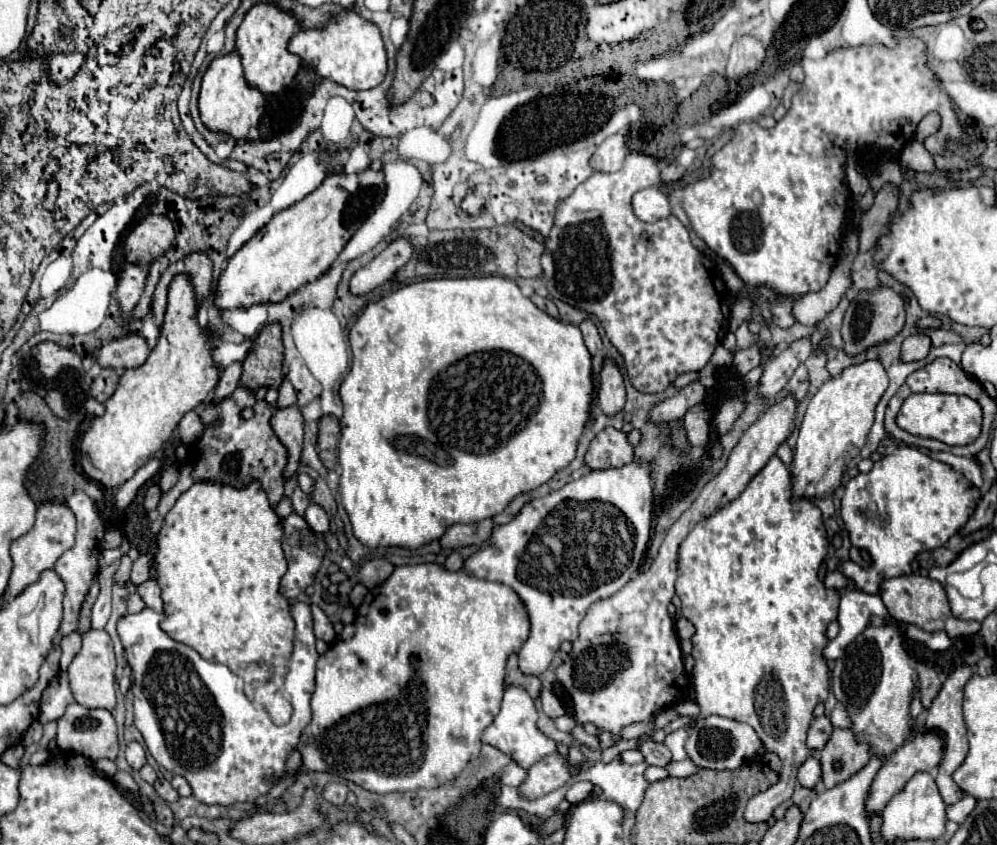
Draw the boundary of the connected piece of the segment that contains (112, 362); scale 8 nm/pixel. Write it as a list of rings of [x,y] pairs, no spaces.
[[[126,334],[122,338],[114,338],[106,344],[102,344],[94,358],[102,368],[136,368],[146,362],[150,354],[148,342],[138,334]]]

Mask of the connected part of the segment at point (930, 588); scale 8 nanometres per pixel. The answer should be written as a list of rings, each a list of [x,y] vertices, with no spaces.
[[[910,574],[910,576],[896,576],[896,578],[888,578],[884,582],[880,582],[880,598],[884,600],[890,616],[896,622],[908,622],[908,624],[916,624],[918,628],[922,628],[924,632],[946,632],[950,638],[956,636],[968,636],[968,634],[976,634],[980,632],[980,622],[964,622],[952,616],[948,600],[946,600],[946,592],[942,588],[942,584],[920,576],[920,574]]]

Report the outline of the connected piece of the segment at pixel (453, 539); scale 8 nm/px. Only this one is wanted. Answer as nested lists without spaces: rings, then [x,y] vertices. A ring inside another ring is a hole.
[[[490,518],[480,522],[470,522],[470,524],[452,524],[440,538],[440,544],[442,548],[460,548],[460,546],[480,544],[490,538],[492,528],[494,524]]]

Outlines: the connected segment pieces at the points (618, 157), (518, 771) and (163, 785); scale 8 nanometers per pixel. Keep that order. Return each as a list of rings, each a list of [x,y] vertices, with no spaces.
[[[614,134],[598,146],[590,164],[594,170],[600,170],[600,172],[616,172],[616,170],[620,170],[626,152],[628,152],[628,148],[626,148],[624,136]]]
[[[508,764],[506,768],[504,768],[504,774],[502,774],[502,782],[504,784],[508,784],[508,786],[520,786],[524,780],[526,780],[526,776],[528,776],[528,772],[522,768],[522,766],[518,766],[518,764]]]
[[[160,778],[160,780],[154,782],[154,790],[156,790],[156,794],[158,794],[160,798],[164,798],[166,802],[178,800],[178,792],[176,792],[176,790],[170,786],[170,782],[164,780],[164,778]]]

